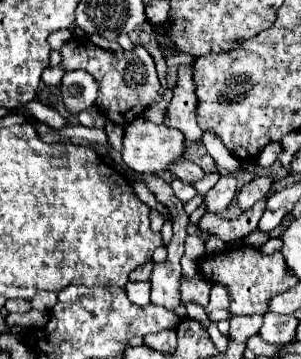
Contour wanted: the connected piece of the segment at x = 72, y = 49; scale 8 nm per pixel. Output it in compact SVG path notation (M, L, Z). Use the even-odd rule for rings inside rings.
M73 37L71 41L65 43L60 52L63 55L61 65L65 71L84 69L99 83L101 91L95 105L113 123L119 125L131 123L159 97L161 83L157 79L155 63L143 45L135 45L131 51L105 51L89 43L89 39L85 37ZM84 60L87 62L83 68Z

